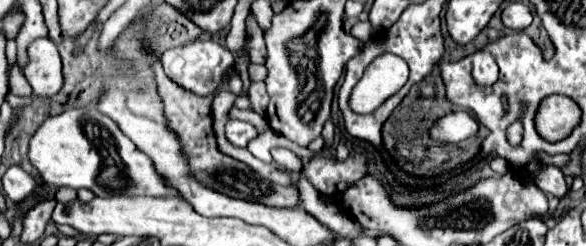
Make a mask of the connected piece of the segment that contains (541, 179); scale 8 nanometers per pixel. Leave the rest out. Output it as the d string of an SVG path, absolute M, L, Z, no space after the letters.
M545 166L545 168L539 172L535 184L537 184L537 188L541 188L543 192L549 192L549 194L553 194L553 196L557 196L557 198L563 198L563 196L567 194L565 176L563 176L563 172L561 172L559 168L555 168L555 166Z

